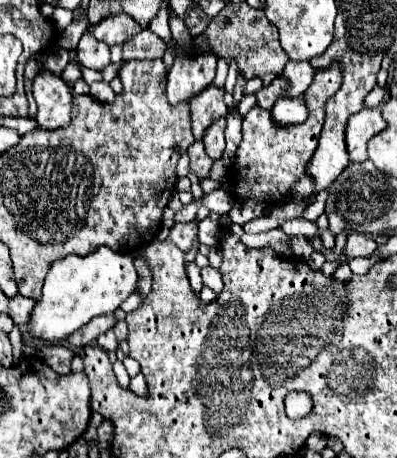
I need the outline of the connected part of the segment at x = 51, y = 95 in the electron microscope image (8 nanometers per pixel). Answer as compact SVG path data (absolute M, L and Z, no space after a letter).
M42 69L32 83L34 99L38 103L38 125L42 129L60 129L70 123L72 91L60 75Z

